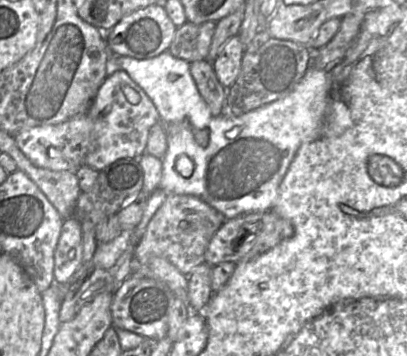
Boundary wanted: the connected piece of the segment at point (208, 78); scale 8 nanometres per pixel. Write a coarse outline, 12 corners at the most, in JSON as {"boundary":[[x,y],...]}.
{"boundary":[[208,59],[190,73],[211,114],[226,111],[228,88]]}

